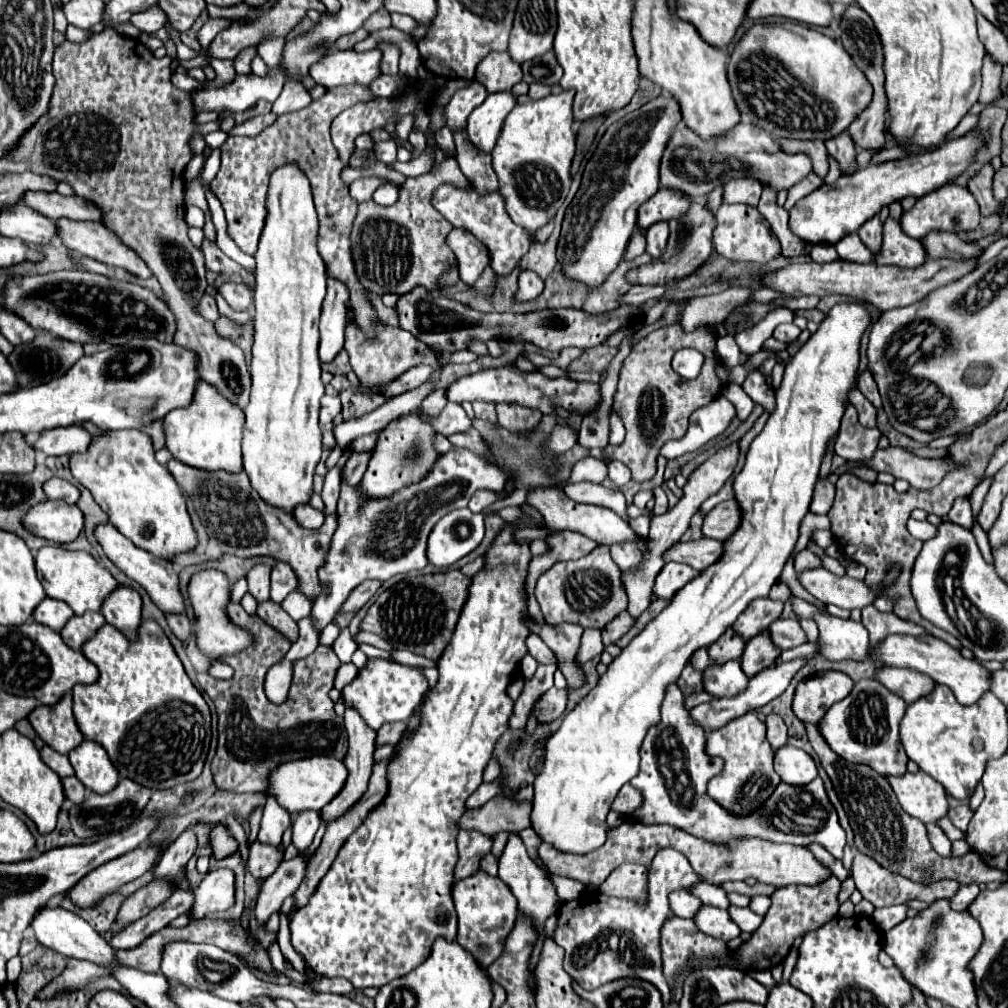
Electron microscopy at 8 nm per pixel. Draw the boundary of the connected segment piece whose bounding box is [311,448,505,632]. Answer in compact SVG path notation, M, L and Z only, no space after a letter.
M455 448L453 452L443 454L433 466L431 474L423 478L423 482L407 486L407 490L401 490L387 500L365 502L361 506L363 498L359 494L359 486L341 484L337 506L339 528L333 534L327 562L323 564L323 570L319 570L331 594L315 602L311 608L315 632L323 632L323 628L333 620L333 614L339 612L341 604L347 600L349 592L359 586L359 582L389 580L401 572L425 568L429 564L427 538L433 526L451 510L467 508L471 496L477 490L505 490L505 472L499 466L491 466L485 458L467 452L465 448Z

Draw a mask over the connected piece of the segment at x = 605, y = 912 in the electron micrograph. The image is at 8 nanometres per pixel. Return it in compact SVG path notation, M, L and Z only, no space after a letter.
M672 848L661 850L655 855L647 874L645 904L637 904L627 898L611 898L599 892L585 892L579 898L561 904L551 938L565 950L563 968L581 988L595 990L607 982L635 978L653 984L661 992L663 1006L669 1004L671 988L663 976L659 948L663 922L675 916L669 908L667 896L675 890L691 890L705 880L695 874L683 854Z

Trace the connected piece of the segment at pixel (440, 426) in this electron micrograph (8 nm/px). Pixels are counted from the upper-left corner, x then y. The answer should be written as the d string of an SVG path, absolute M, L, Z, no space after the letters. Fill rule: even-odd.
M447 404L439 418L433 418L433 426L439 434L449 436L455 432L467 432L471 428L471 420L459 404Z

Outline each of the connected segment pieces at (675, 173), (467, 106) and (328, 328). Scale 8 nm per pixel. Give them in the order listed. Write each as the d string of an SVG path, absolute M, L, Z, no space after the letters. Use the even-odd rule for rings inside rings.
M683 122L671 132L667 148L661 158L661 184L677 186L689 198L697 200L699 196L707 196L713 188L727 184L731 178L755 178L763 186L779 190L789 190L803 178L813 172L811 158L805 152L787 154L781 150L775 138L767 132L757 130L751 122L741 122L727 138L703 142L693 130L687 130Z
M471 82L469 86L461 88L455 92L455 96L449 100L449 104L445 106L445 116L447 116L447 126L451 130L459 130L465 128L467 116L473 112L473 108L477 108L483 100L487 98L487 92L483 90L483 86L479 82Z
M327 280L327 296L323 302L323 312L319 320L321 342L319 342L319 362L331 362L345 344L347 326L347 288L339 280Z

